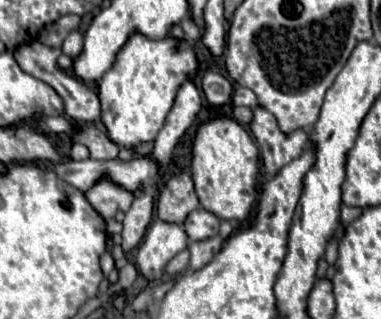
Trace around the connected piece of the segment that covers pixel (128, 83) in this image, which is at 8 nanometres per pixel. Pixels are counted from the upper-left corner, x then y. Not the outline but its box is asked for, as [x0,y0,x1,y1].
[99,36,197,148]

